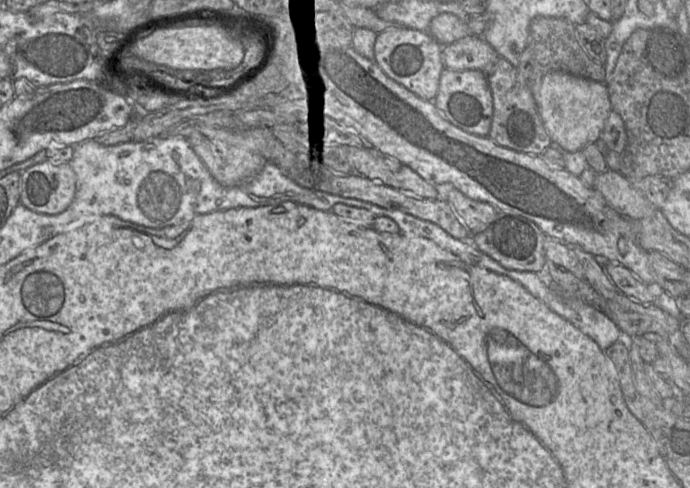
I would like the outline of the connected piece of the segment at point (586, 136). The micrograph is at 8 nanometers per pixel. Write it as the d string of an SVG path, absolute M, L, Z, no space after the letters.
M551 71L532 88L543 126L552 142L569 152L581 151L601 137L605 120L611 112L607 85L561 71Z

